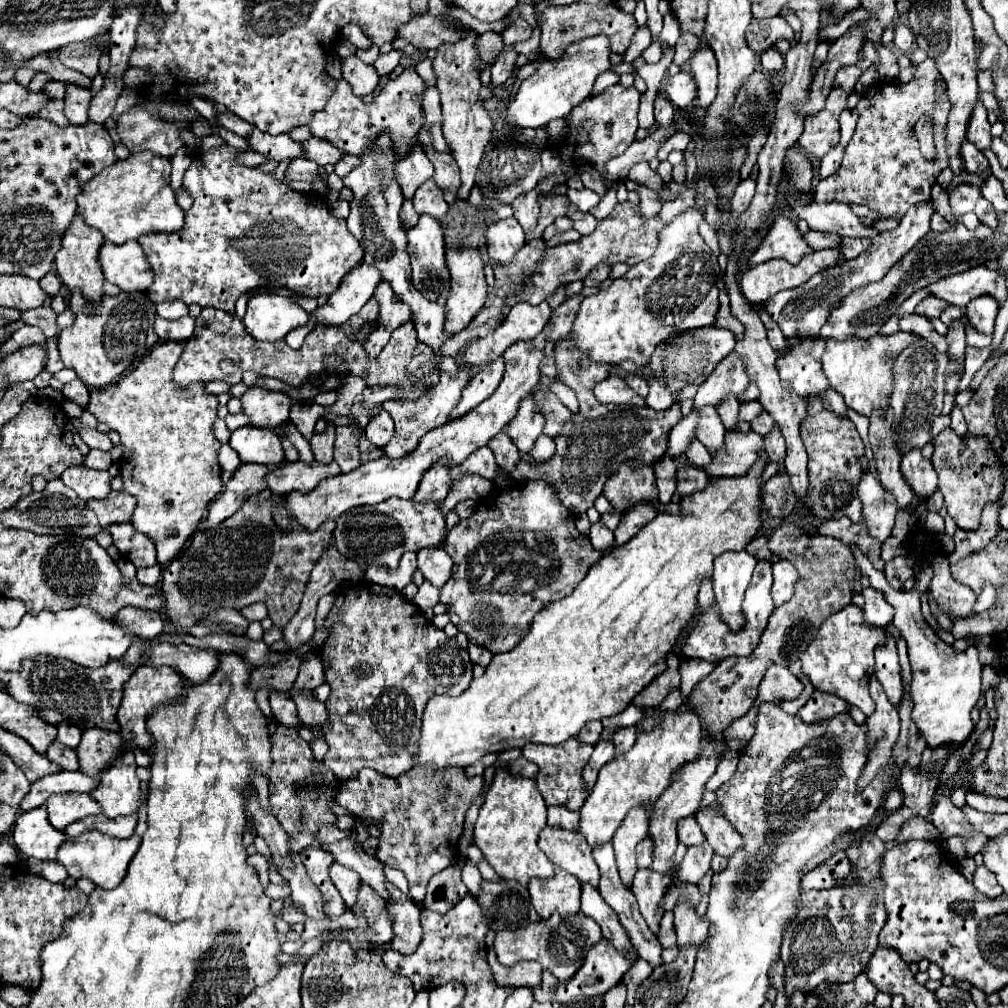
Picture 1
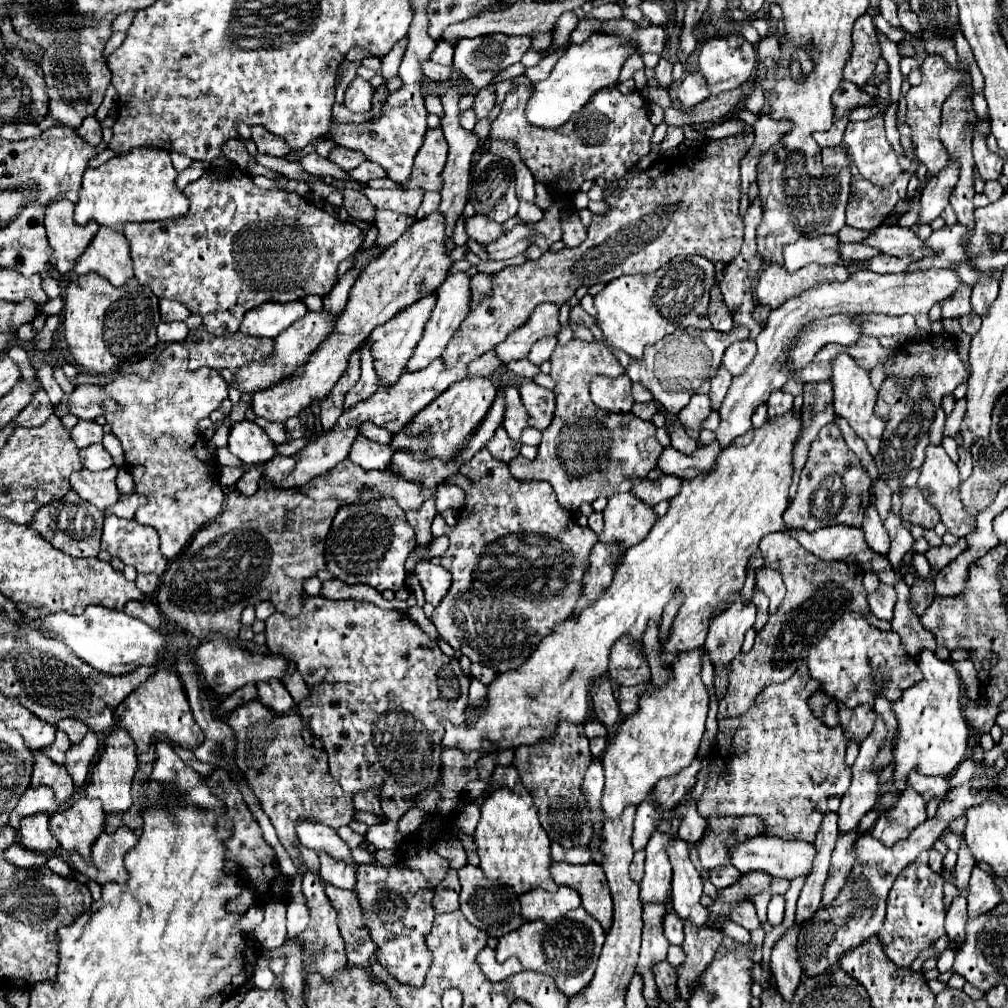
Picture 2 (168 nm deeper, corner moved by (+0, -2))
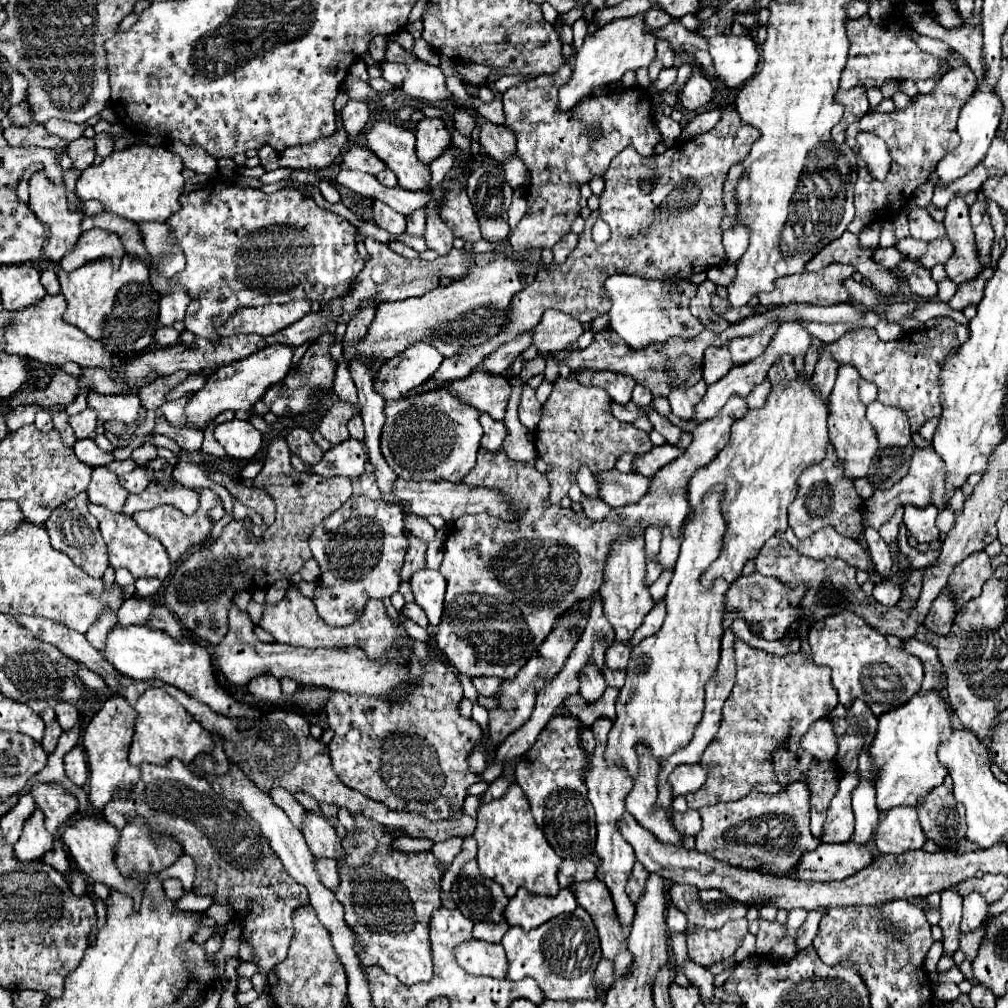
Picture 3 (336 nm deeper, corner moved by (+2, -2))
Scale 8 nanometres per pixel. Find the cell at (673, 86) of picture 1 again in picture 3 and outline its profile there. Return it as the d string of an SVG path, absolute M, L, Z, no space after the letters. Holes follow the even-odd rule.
M695 72L683 86L679 100L687 110L699 110L701 106L711 102L711 96L713 96L713 86L709 78L705 78L705 74L701 72Z

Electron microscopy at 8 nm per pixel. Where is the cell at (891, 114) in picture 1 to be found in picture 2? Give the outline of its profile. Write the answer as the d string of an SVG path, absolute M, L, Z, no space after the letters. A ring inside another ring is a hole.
M883 114L873 116L865 122L849 122L839 154L827 154L827 148L823 148L823 164L825 166L849 166L849 160L853 160L857 164L859 172L877 186L889 186L901 174L899 164L897 164L897 154L893 152L891 144L885 138ZM845 152L847 152L847 156L845 156Z

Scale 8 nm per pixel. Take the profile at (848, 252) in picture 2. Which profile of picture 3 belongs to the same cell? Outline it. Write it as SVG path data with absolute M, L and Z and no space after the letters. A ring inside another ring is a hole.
M877 248L873 252L873 260L885 268L895 268L897 262L901 262L901 258L905 258L905 256L897 248Z

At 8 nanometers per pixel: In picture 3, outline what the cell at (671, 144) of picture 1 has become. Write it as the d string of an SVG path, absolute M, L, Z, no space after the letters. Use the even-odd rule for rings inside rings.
M663 116L663 118L657 122L657 128L661 130L661 136L663 136L663 138L677 140L677 138L681 136L681 126L679 126L679 122L675 122L675 120L669 118L669 116Z

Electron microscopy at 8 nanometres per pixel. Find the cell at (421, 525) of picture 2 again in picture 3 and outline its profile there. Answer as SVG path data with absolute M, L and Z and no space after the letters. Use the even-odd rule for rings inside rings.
M407 532L407 538L409 538L409 550L407 550L407 556L405 556L405 564L401 568L401 580L409 580L413 572L425 568L427 544L417 540L417 536L413 536L411 532Z

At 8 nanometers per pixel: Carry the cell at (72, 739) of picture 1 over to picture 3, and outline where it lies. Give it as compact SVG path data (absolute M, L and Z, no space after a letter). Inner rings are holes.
M59 704L55 708L55 714L57 714L57 720L59 720L59 724L61 724L61 728L65 732L69 732L69 730L73 730L73 728L77 728L81 724L81 714L79 714L79 710L75 706Z

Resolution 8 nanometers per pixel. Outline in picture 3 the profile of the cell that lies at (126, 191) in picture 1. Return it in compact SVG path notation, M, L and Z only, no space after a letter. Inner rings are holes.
M135 144L125 150L115 150L99 166L85 168L77 180L75 192L81 202L97 200L103 204L105 212L123 216L125 220L165 222L173 212L181 208L179 196L185 186L181 170L181 158L171 150L163 146Z

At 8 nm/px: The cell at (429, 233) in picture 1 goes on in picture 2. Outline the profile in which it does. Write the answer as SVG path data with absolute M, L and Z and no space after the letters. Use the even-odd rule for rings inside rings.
M429 294L423 300L415 302L411 308L399 312L395 318L391 318L389 322L377 326L371 336L367 338L367 342L371 344L371 352L373 352L373 368L375 374L379 376L379 386L381 388L389 388L393 384L397 384L399 376L403 374L403 368L407 364L407 360L411 358L411 352L415 350L415 344L419 342L419 336L423 334L423 324L427 322L427 316L431 314L431 308L435 306L437 296Z

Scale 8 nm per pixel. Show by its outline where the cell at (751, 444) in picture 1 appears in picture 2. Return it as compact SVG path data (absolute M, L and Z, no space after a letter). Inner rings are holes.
M711 442L709 446L699 446L693 454L685 456L675 448L665 448L659 456L659 468L663 474L671 474L677 478L695 478L697 474L709 472L715 464L715 458L719 456L721 446L717 442Z

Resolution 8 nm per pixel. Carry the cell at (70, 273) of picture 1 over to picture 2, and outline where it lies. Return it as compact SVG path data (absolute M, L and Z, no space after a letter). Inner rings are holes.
M69 200L51 202L45 208L45 230L53 248L49 262L61 274L73 270L75 258L83 254L83 250L89 246L89 242L99 230L99 224L95 220L87 222L85 226L77 224L73 220L73 208L75 204Z

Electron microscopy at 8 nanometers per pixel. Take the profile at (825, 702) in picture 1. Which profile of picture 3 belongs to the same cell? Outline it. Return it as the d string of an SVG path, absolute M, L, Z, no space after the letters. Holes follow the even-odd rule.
M855 700L849 708L837 706L829 718L833 720L833 730L837 736L839 752L833 758L839 772L855 772L857 758L865 746L875 738L877 718L863 700Z

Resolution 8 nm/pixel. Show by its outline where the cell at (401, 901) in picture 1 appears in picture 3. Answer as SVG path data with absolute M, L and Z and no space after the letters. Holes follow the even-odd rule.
M357 814L355 816L355 826L357 830L355 832L347 832L345 840L343 840L343 848L347 852L345 860L339 862L339 878L341 878L341 884L339 884L339 890L337 890L337 898L339 902L345 906L345 922L349 924L349 928L355 932L355 938L357 938L357 944L355 944L355 952L361 960L363 966L381 966L387 974L399 978L399 982L403 982L405 986L413 986L413 984L419 984L419 982L429 982L433 978L433 952L431 952L431 942L429 942L429 918L431 914L441 908L441 872L437 872L435 868L435 856L431 852L413 852L413 854L407 854L407 852L395 852L391 848L391 842L393 838L385 834L385 828L373 820L367 820L365 816Z

